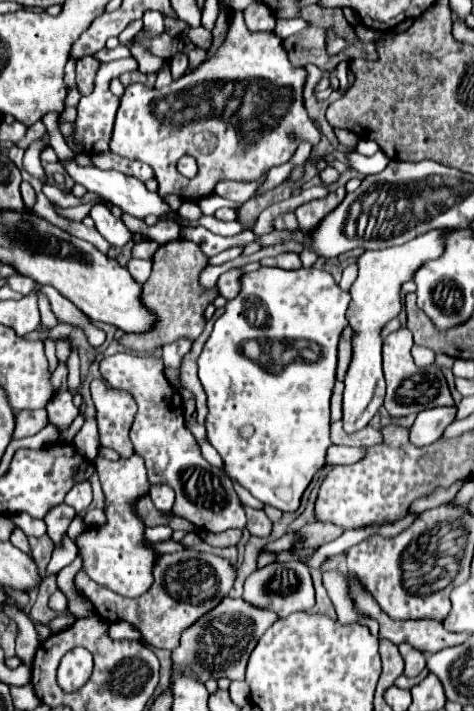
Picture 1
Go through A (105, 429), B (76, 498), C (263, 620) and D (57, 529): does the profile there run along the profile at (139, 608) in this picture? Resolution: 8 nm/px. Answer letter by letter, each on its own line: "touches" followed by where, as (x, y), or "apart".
A: apart
B: apart
C: touches (197, 620)
D: apart

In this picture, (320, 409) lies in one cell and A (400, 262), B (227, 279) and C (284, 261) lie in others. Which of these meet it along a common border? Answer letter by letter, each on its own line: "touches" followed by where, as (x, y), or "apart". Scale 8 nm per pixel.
A: touches (347, 308)
B: touches (240, 288)
C: touches (280, 267)

